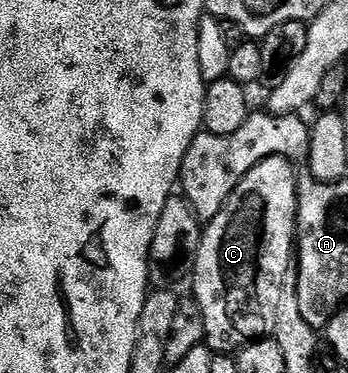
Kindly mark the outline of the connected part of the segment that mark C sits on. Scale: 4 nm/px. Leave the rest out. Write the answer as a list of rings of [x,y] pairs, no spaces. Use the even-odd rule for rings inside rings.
[[[266,158],[246,174],[235,186],[235,191],[229,196],[223,210],[217,212],[212,222],[206,223],[203,231],[203,239],[199,241],[199,251],[195,253],[193,265],[195,265],[195,293],[193,299],[200,306],[201,316],[205,316],[205,345],[215,354],[234,355],[236,352],[248,346],[250,342],[266,339],[275,333],[275,321],[277,320],[277,304],[281,301],[283,291],[283,278],[293,266],[293,247],[297,242],[295,218],[299,214],[299,178],[297,177],[296,163],[289,158]]]

